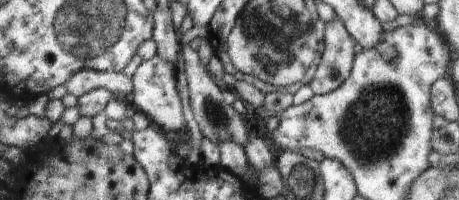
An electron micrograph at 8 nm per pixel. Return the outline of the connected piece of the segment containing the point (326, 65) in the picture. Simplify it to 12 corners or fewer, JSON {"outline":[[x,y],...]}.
{"outline":[[338,18],[324,28],[314,95],[350,76],[355,41]]}

